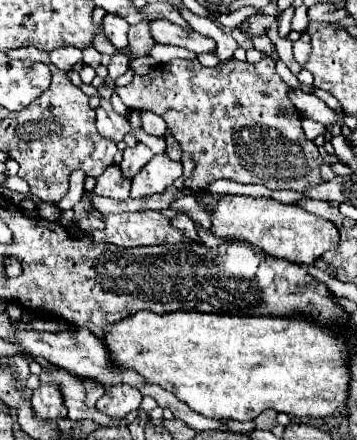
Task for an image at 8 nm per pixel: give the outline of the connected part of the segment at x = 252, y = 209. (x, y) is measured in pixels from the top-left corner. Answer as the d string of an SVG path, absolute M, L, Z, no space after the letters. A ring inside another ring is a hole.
M224 195L212 215L212 233L216 237L234 237L248 241L272 257L292 263L312 265L324 251L338 247L340 235L332 221L304 211L300 205L284 205L272 197Z

